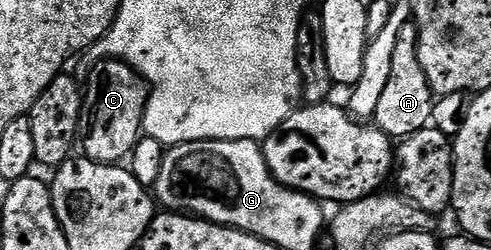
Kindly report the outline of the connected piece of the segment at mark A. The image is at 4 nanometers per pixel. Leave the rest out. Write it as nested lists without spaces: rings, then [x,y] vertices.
[[[410,21],[403,24],[403,32],[399,32],[399,40],[395,40],[395,56],[391,60],[391,76],[387,79],[387,88],[379,99],[375,125],[390,140],[410,138],[415,132],[426,129],[432,123],[434,103],[435,95],[423,72],[423,64],[419,64],[417,28]]]

